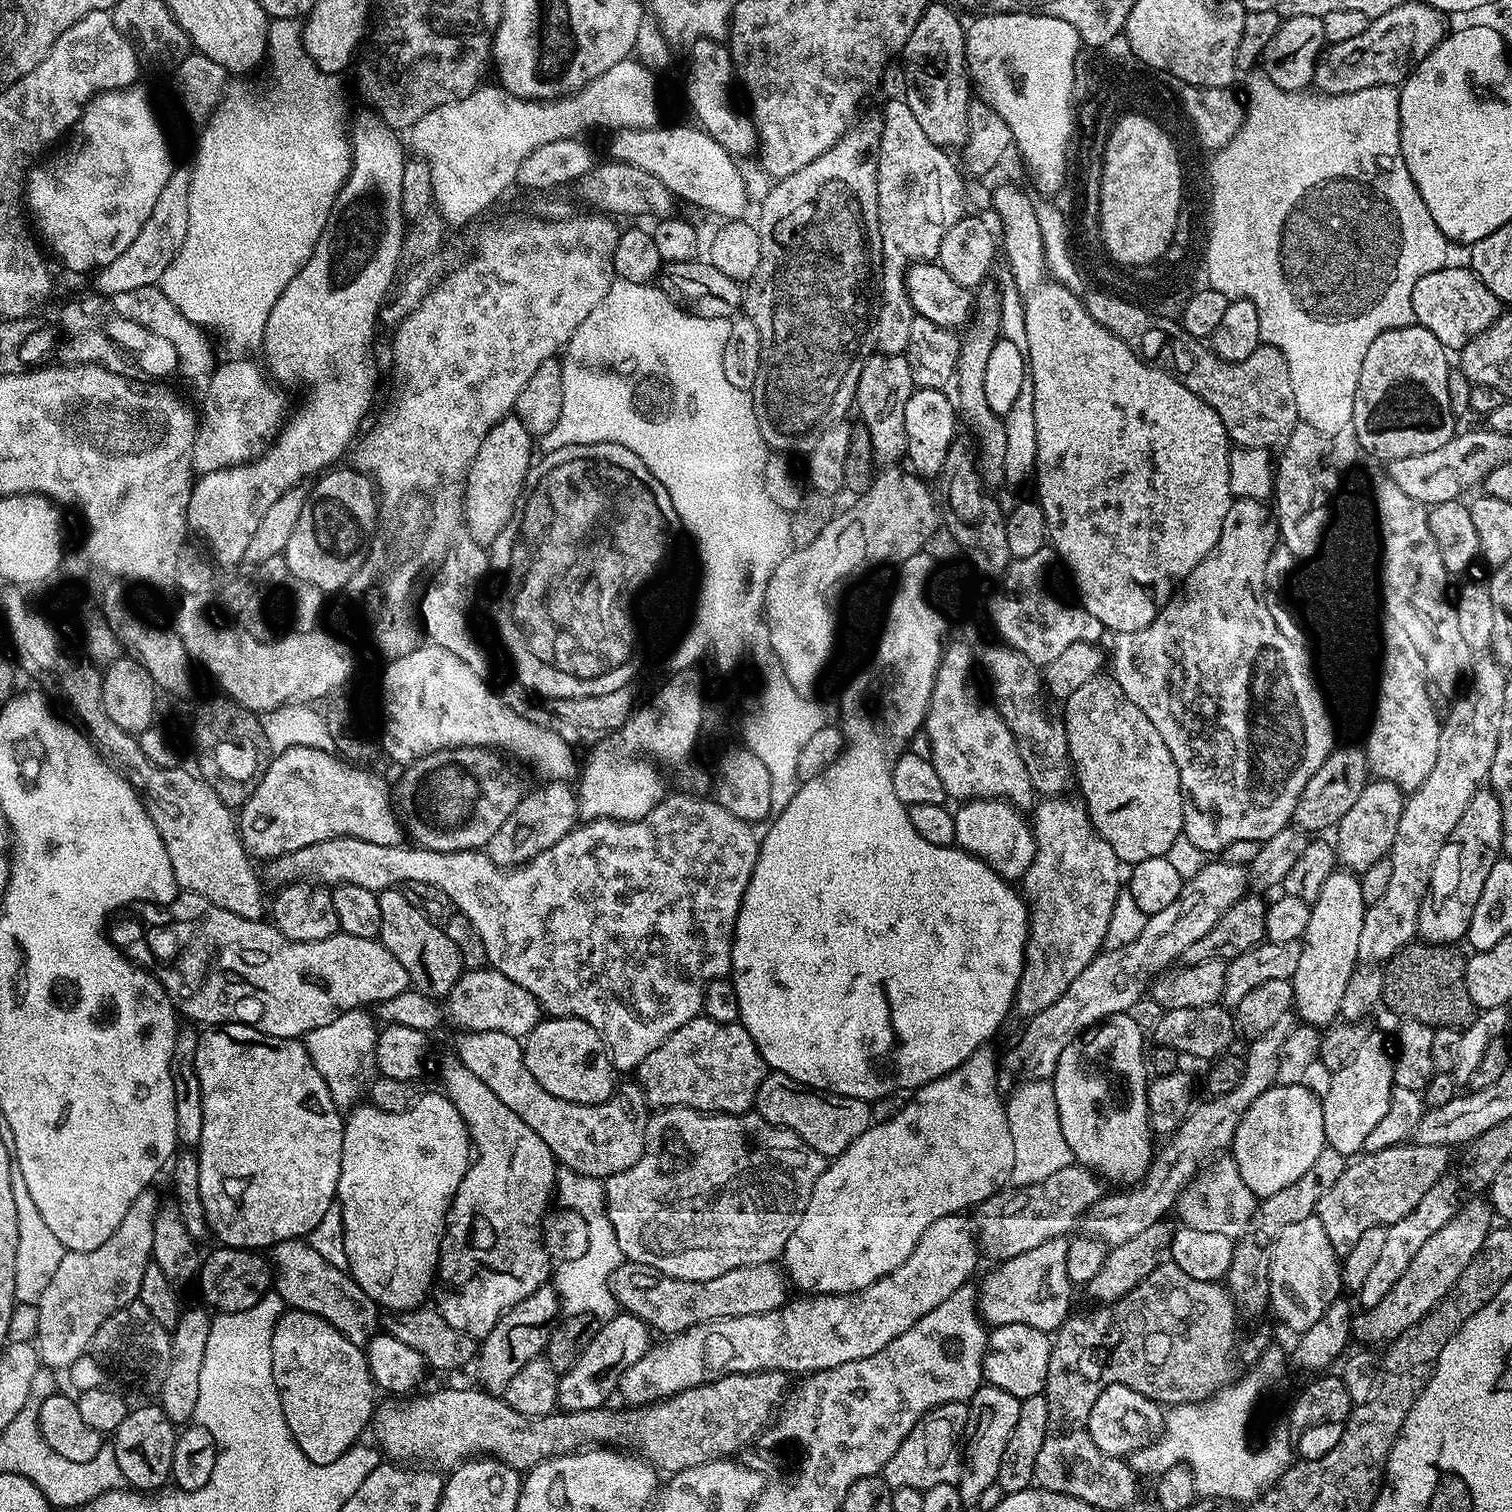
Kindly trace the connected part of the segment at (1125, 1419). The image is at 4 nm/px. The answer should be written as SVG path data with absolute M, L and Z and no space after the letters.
M1115 1384L1108 1386L1094 1402L1087 1429L1103 1453L1126 1458L1138 1449L1147 1448L1163 1432L1165 1419L1163 1407L1153 1397L1142 1395L1124 1384Z

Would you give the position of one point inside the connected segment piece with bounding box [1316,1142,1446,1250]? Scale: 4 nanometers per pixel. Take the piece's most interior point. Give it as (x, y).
(1374, 1190)

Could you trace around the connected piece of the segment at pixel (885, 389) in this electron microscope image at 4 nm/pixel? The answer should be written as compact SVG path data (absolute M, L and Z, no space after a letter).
M874 354L866 362L856 387L855 407L860 408L859 419L869 428L873 438L873 453L881 465L888 466L905 455L906 438L906 402L914 391L912 372L914 368L907 359L900 356L880 356Z

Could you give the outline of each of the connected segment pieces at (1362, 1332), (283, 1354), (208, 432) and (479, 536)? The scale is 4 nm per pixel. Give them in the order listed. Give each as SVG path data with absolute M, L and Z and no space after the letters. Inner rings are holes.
M1487 1199L1472 1200L1465 1203L1456 1211L1456 1216L1438 1230L1438 1234L1432 1234L1422 1242L1422 1250L1410 1258L1406 1270L1396 1280L1392 1281L1392 1289L1384 1293L1384 1297L1371 1305L1368 1312L1358 1311L1351 1317L1351 1339L1361 1340L1361 1345L1372 1344L1387 1345L1396 1340L1403 1332L1410 1330L1426 1315L1442 1298L1451 1294L1452 1288L1461 1278L1466 1266L1482 1250L1482 1244L1494 1228L1494 1213L1491 1203Z
M286 1310L272 1331L272 1373L280 1395L280 1409L290 1426L294 1442L315 1464L329 1464L350 1450L371 1425L372 1413L378 1403L378 1389L372 1383L368 1357L359 1344L350 1342L330 1322L309 1312Z
M252 358L228 359L232 360L226 361L225 364L224 361L217 363L216 371L206 381L208 389L204 392L204 413L201 411L198 416L196 441L192 451L192 467L200 474L217 472L255 460L261 455L265 445L285 427L286 417L289 415L288 400L284 397L285 389L273 380L259 363L256 365Z
M512 414L499 420L490 430L490 434L486 434L468 471L464 496L463 523L471 539L476 540L480 545L488 546L488 543L511 522L512 515L515 512L517 515L518 505L529 483L528 471L532 468L532 448L534 452L532 433ZM524 483L526 483L525 488Z

